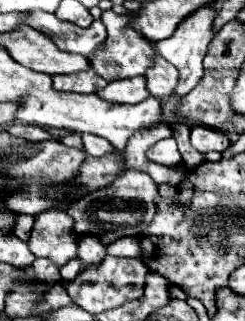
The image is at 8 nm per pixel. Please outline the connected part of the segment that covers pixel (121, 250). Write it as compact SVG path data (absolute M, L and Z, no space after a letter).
M124 237L124 239L118 239L118 241L110 243L110 255L118 255L118 257L140 257L140 253L142 253L140 239Z

